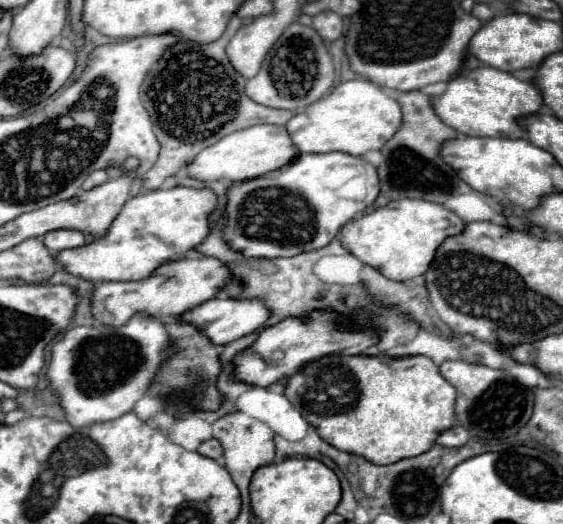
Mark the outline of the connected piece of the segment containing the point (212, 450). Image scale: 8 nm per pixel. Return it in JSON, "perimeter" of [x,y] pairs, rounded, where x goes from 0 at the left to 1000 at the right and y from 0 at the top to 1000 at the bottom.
{"perimeter":[[[371,838],[371,842],[357,845],[350,861],[353,861],[357,868],[364,868],[364,872],[375,872],[375,876],[385,876],[385,872],[396,868],[396,853],[393,853],[393,845],[389,845],[385,838]]]}

